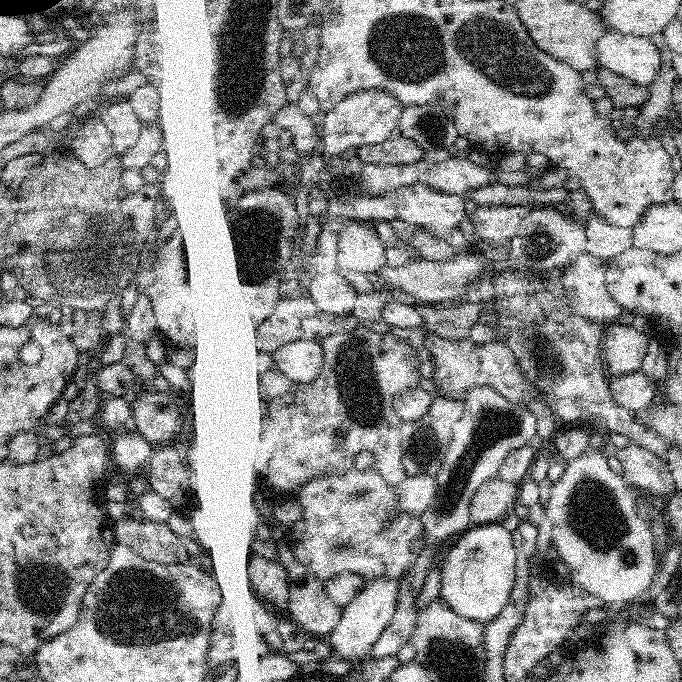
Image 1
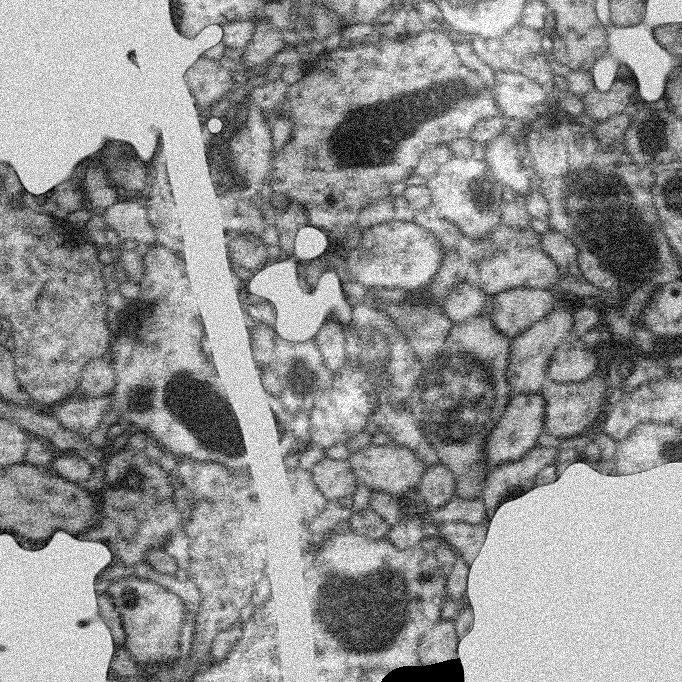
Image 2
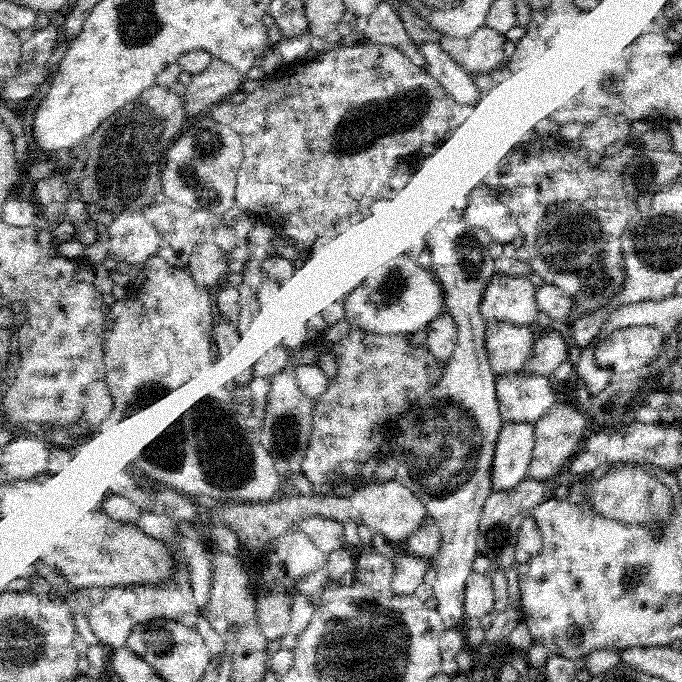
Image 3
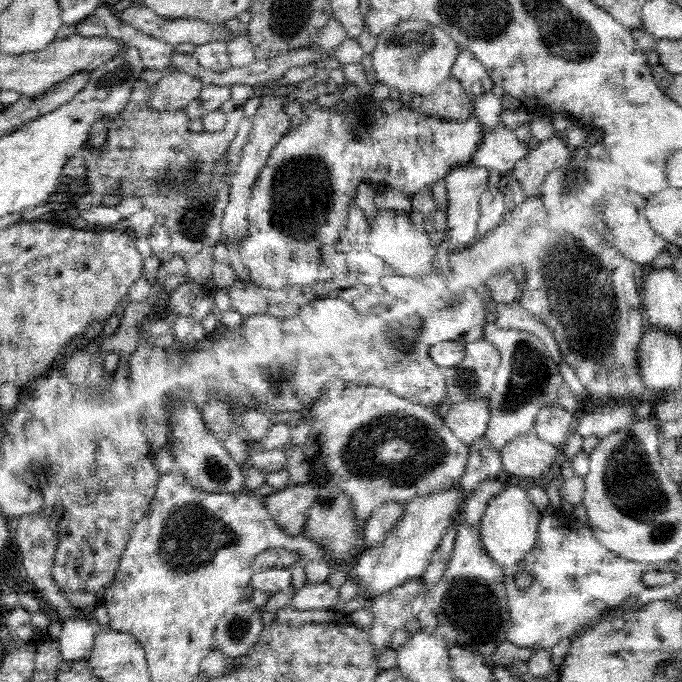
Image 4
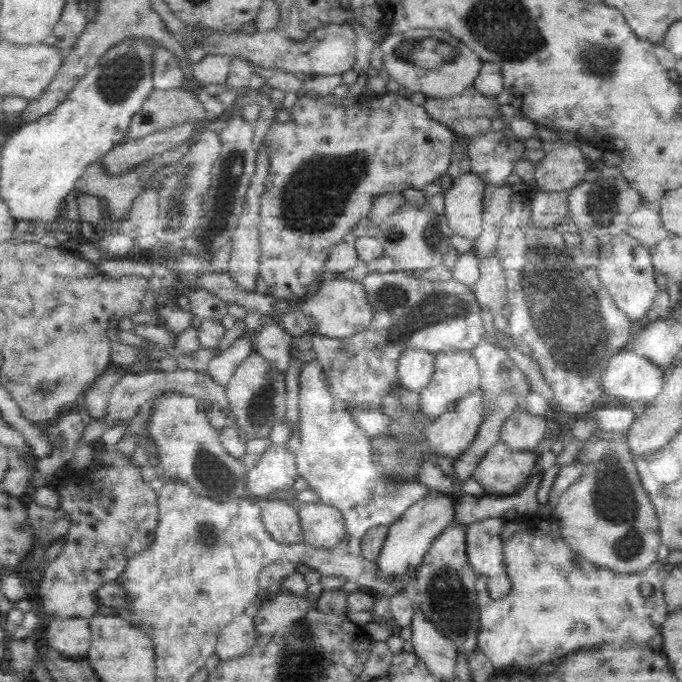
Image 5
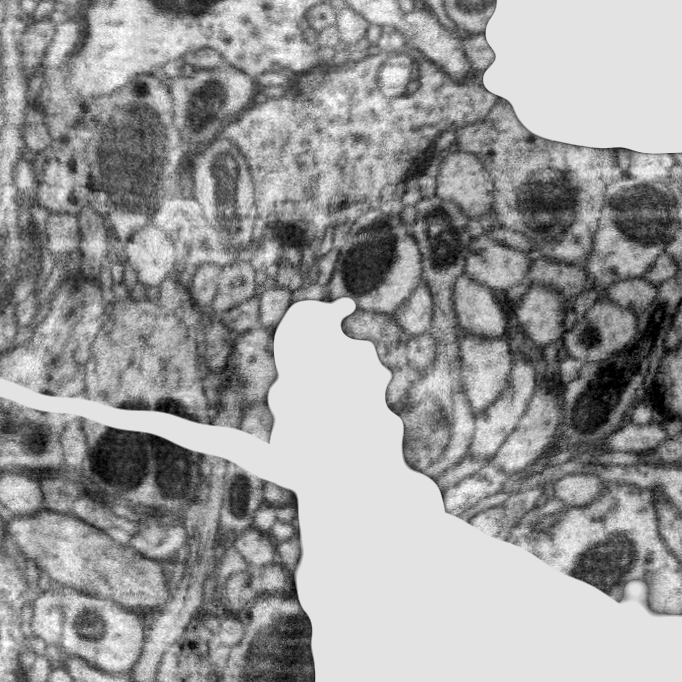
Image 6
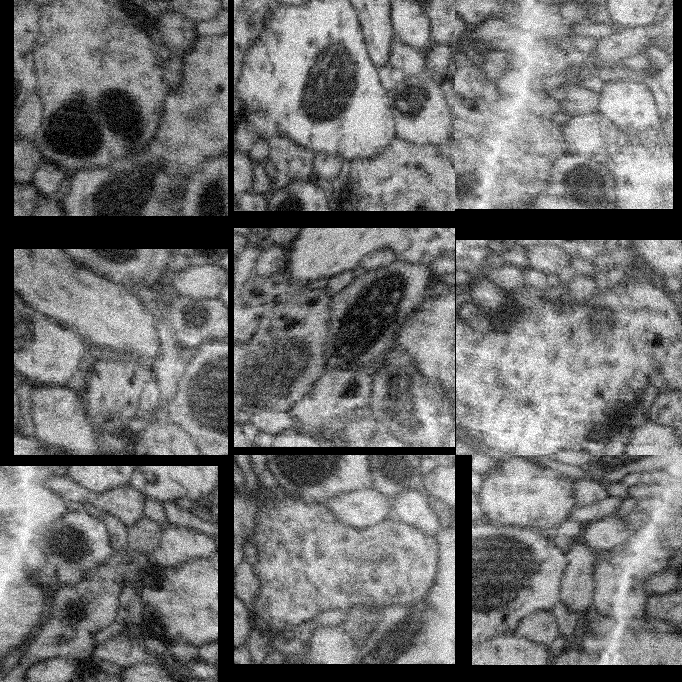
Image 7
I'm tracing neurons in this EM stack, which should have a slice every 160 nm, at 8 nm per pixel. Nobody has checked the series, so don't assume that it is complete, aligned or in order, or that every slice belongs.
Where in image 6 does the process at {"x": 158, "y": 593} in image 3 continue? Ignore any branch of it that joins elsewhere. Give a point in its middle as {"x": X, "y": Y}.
{"x": 46, "y": 625}

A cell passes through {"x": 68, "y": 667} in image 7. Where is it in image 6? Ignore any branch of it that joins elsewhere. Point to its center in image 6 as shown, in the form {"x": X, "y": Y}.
{"x": 576, "y": 489}

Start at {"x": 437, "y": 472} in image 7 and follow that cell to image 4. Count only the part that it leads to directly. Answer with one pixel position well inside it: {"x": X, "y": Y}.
{"x": 386, "y": 354}

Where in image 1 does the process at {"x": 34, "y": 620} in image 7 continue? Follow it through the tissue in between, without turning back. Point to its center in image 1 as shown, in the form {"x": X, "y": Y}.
{"x": 495, "y": 498}

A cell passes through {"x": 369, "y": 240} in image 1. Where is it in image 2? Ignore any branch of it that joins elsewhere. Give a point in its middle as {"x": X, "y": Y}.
{"x": 464, "y": 191}

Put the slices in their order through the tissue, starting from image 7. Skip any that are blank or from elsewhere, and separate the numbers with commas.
7, 6, 3, 2, 5, 4, 1

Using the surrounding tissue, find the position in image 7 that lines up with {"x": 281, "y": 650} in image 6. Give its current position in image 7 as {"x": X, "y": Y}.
{"x": 218, "y": 385}

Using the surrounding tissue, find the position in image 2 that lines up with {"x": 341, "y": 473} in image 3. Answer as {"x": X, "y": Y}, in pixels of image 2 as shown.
{"x": 351, "y": 425}

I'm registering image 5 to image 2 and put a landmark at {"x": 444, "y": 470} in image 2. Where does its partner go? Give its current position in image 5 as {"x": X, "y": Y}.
{"x": 381, "y": 521}

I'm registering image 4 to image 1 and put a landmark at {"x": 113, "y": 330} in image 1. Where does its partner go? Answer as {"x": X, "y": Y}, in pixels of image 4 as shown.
{"x": 188, "y": 254}

